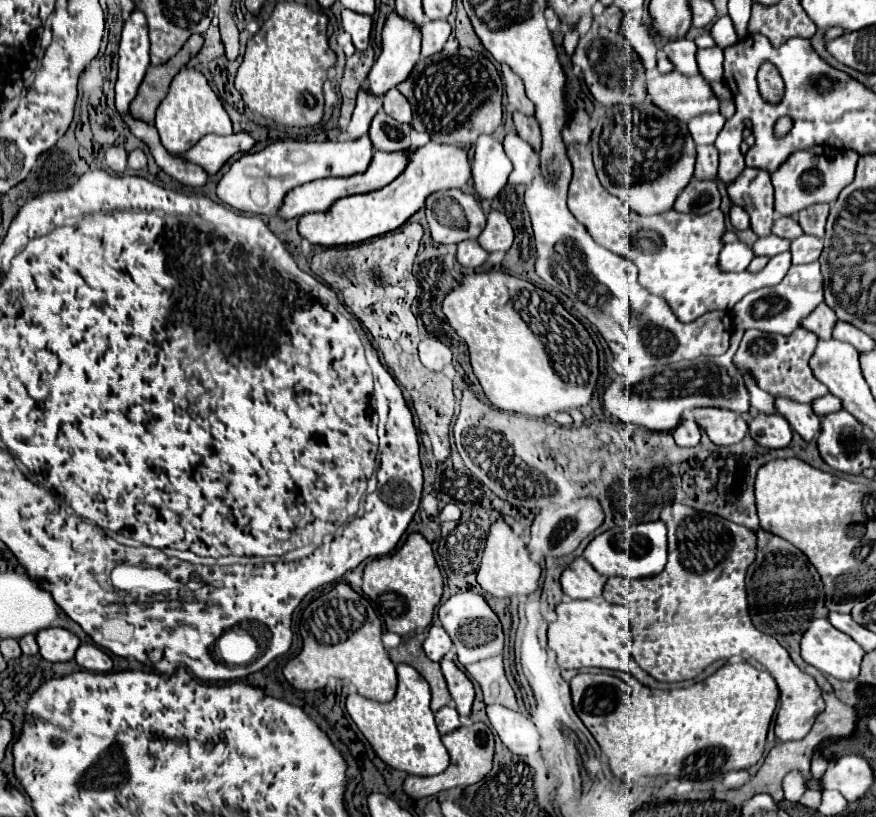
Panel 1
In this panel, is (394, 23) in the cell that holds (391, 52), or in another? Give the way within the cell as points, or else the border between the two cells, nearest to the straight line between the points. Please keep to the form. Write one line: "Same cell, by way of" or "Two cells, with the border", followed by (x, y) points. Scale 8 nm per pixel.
Same cell, by way of (394, 38)

